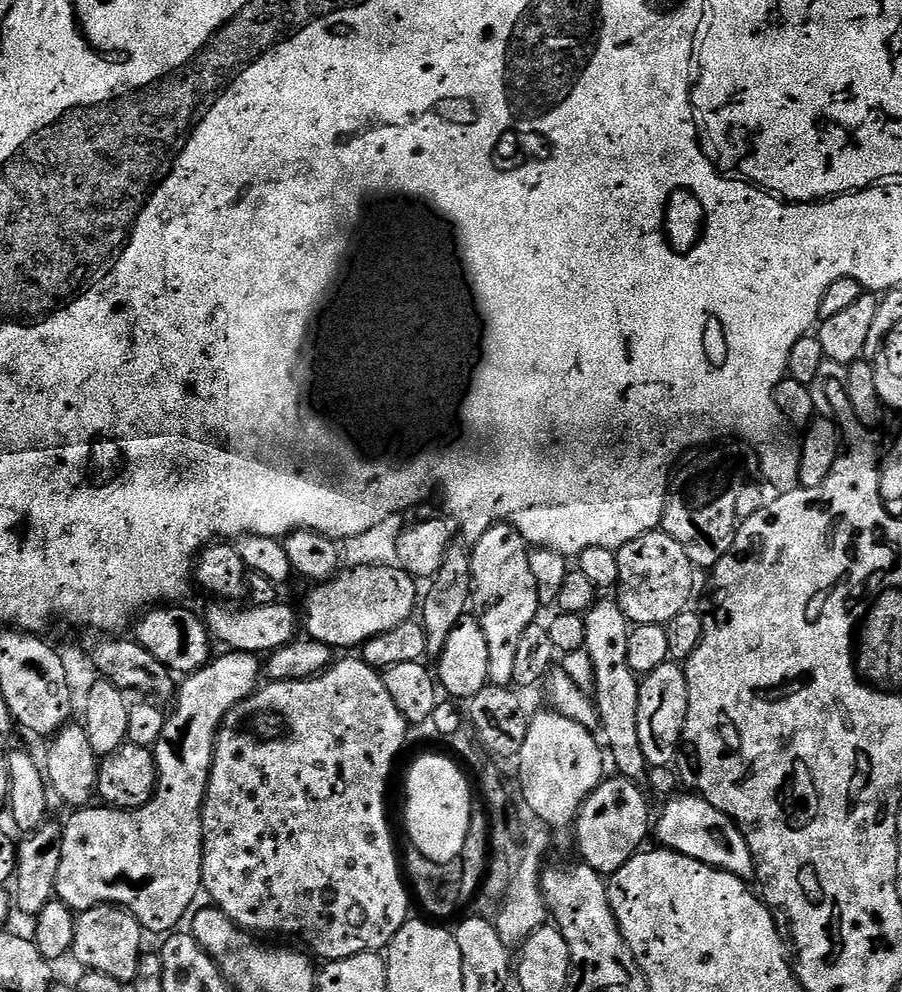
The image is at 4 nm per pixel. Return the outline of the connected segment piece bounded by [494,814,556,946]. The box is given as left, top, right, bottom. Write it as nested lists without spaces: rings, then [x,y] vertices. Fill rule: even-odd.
[[[531,814],[525,815],[525,817],[522,851],[519,853],[512,869],[510,890],[506,890],[504,904],[500,908],[498,915],[494,918],[494,923],[498,930],[498,938],[502,938],[502,942],[509,946],[523,944],[526,938],[530,938],[548,920],[544,892],[541,890],[541,878],[546,867],[546,861],[544,860],[546,854],[552,848],[556,832],[548,822],[544,822]]]

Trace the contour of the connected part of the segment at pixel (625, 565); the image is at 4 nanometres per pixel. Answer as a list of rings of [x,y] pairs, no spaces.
[[[663,530],[648,532],[632,539],[617,549],[618,580],[616,601],[633,625],[666,625],[678,614],[687,611],[694,594],[694,570],[692,558],[688,556],[680,543]]]

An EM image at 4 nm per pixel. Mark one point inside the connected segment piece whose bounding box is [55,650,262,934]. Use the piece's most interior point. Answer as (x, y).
(150, 861)

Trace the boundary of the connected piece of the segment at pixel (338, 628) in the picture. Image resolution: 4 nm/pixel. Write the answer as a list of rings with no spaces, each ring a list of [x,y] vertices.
[[[392,564],[345,567],[331,579],[313,583],[309,587],[312,589],[304,600],[304,608],[302,607],[303,631],[311,639],[322,642],[328,650],[348,648],[366,633],[367,638],[378,638],[381,631],[379,627],[367,630],[370,620],[398,613],[400,604],[396,601],[396,592],[406,591],[408,582],[410,576]]]

